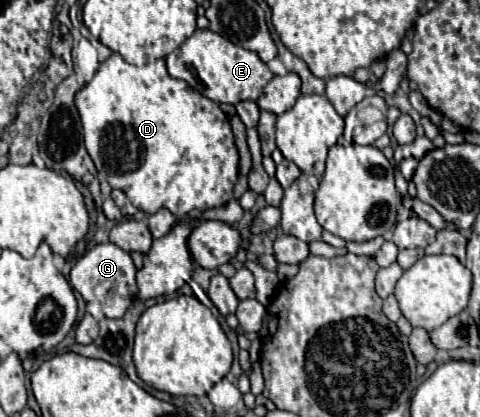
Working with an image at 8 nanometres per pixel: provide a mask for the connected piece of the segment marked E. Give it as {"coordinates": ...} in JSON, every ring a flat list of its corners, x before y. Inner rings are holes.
{"coordinates":[[197,29,179,49,175,49,167,57,167,71,171,77,187,81,193,89,203,89,203,95,215,103,233,105,239,101,257,101,263,87,273,79,273,73,255,51,233,45,211,29]]}

